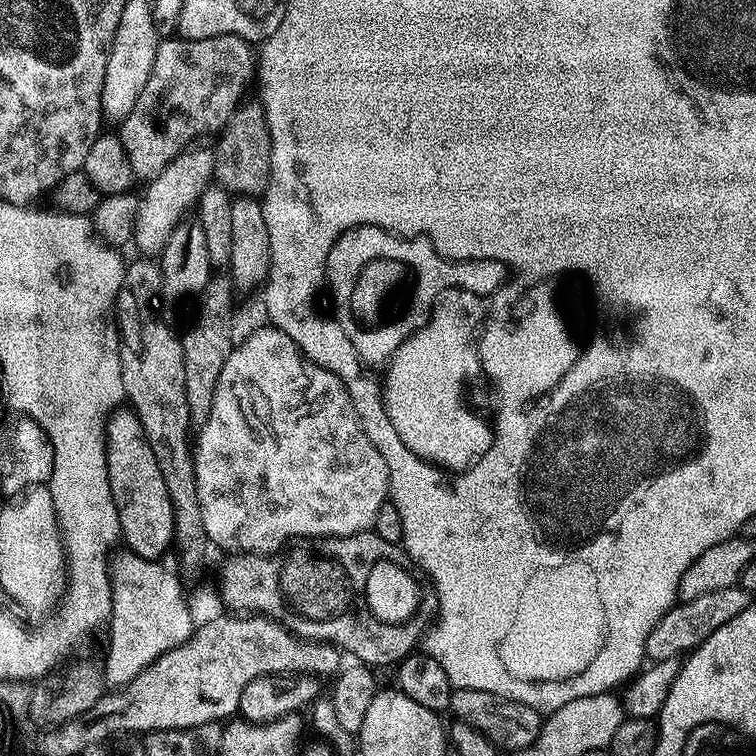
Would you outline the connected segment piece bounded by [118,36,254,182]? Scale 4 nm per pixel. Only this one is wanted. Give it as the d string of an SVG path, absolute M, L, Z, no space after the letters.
M241 36L161 39L150 78L146 78L134 110L118 129L133 177L151 180L166 170L168 163L195 141L195 136L223 129L241 101L244 86L254 78L254 52L248 48L249 41Z

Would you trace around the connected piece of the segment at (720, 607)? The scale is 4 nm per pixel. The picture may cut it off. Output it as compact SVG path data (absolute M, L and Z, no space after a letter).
M733 586L726 590L714 590L710 594L702 594L693 600L677 603L669 608L668 613L650 630L644 643L645 657L652 662L683 657L702 642L706 642L706 638L710 638L710 634L714 634L718 630L718 626L726 626L726 622L730 622L730 618L742 614L742 610L746 610L749 602L749 593L739 586Z

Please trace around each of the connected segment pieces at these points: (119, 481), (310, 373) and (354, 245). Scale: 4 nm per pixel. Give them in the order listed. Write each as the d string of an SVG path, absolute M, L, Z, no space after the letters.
M126 408L114 412L105 428L105 440L108 441L107 472L119 514L121 539L126 542L127 551L144 560L157 561L175 537L173 508L157 459L135 413Z
M267 326L258 329L244 342L233 347L218 377L210 414L199 425L198 430L200 437L195 437L194 455L198 478L198 502L202 506L202 526L206 526L209 541L213 545L225 548L225 553L271 557L287 540L292 540L295 536L337 538L353 536L356 532L366 532L375 525L378 510L389 499L386 462L375 449L374 442L366 438L346 386L337 376L330 374L330 370L318 366L313 360L306 359L300 352L300 347L285 332L277 328Z
M360 224L357 228L351 228L341 234L328 255L327 283L336 284L340 280L336 292L345 305L350 305L353 301L354 288L362 270L365 270L370 262L377 262L378 259L389 259L404 264L407 275L410 278L412 275L412 289L408 292L408 301L401 306L400 313L393 320L388 320L385 324L372 322L367 326L358 326L362 328L354 328L354 326L348 328L348 337L350 342L354 342L354 350L358 350L360 359L368 366L380 363L383 365L390 361L407 339L426 326L436 299L442 294L445 285L467 285L467 288L476 289L476 293L486 293L487 297L491 297L496 294L496 291L501 291L505 287L501 281L504 268L501 268L500 264L473 263L464 267L449 267L433 256L432 248L429 248L428 243L401 243L398 235L386 231L385 228L373 224Z

